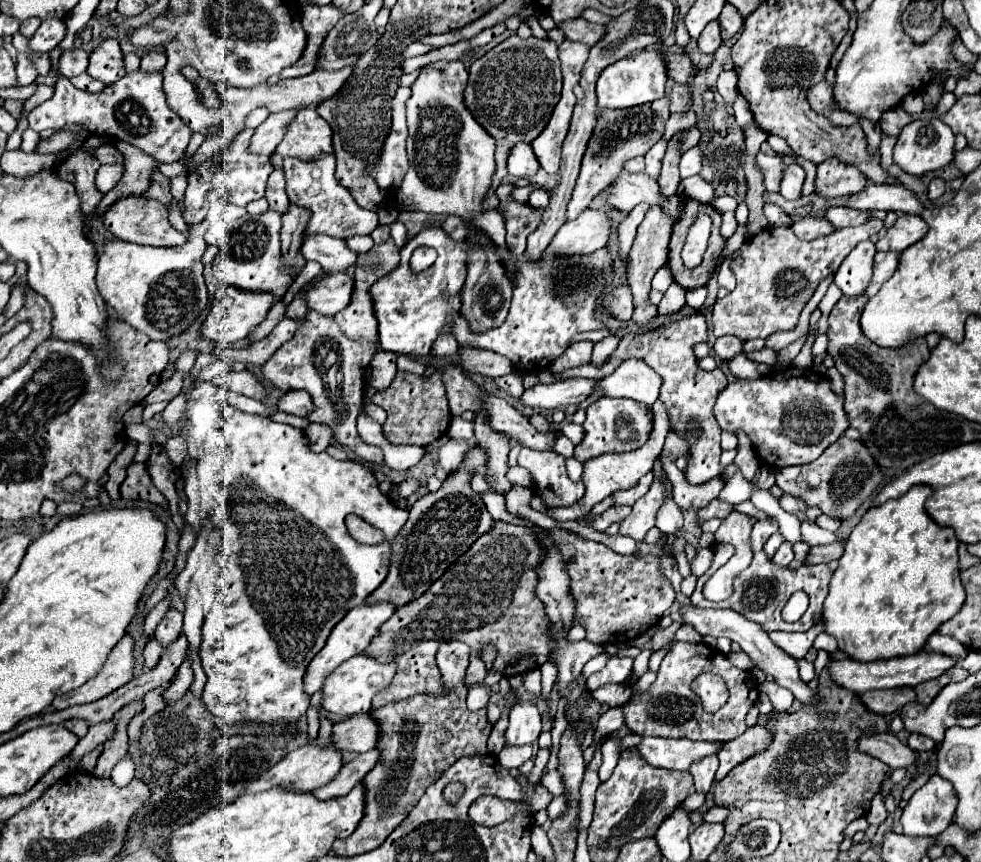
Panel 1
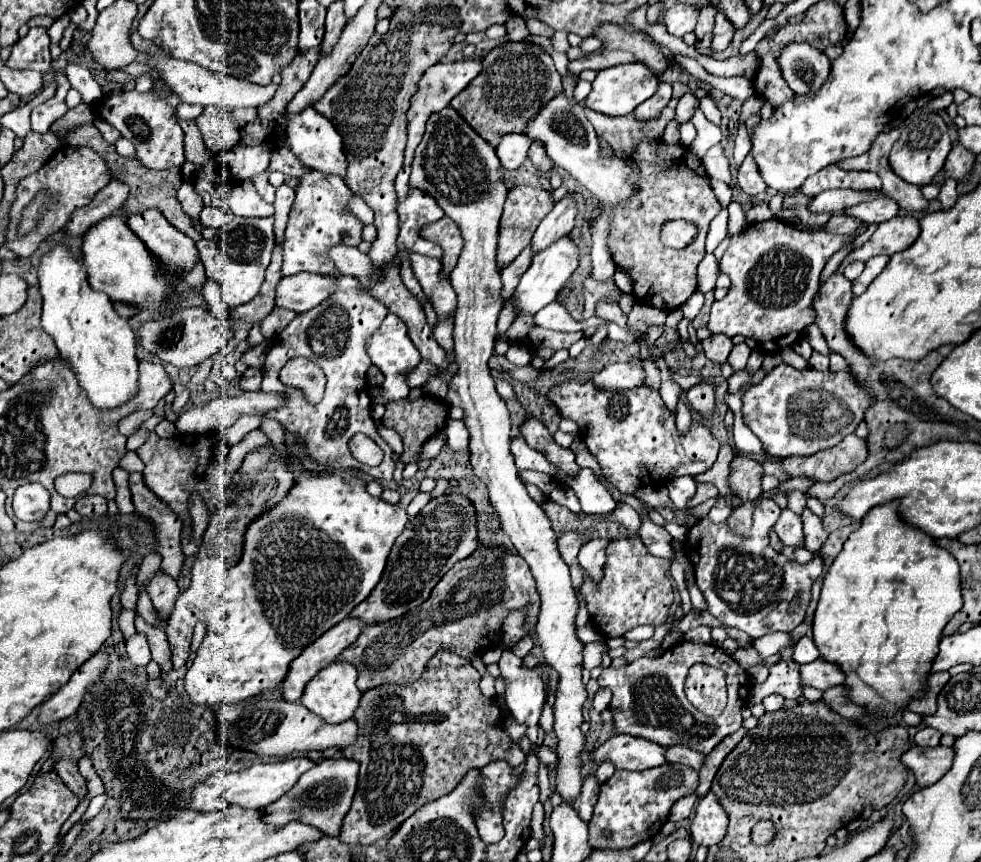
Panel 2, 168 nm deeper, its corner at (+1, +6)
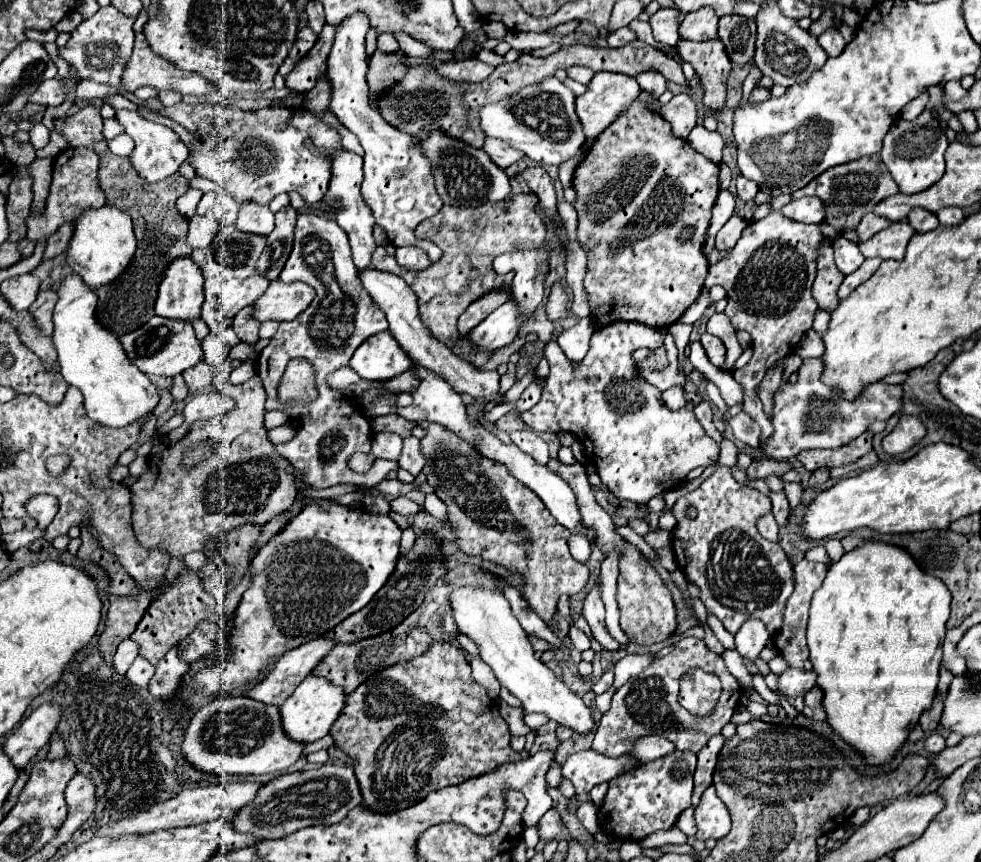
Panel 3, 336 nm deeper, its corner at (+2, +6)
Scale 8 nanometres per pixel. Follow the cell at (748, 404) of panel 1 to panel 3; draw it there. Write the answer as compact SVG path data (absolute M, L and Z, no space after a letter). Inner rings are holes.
M806 358L800 366L796 384L788 382L780 386L774 394L774 436L762 446L762 452L774 460L788 460L802 450L814 448L840 448L860 434L868 430L874 420L888 420L896 412L902 410L902 394L900 386L888 382L876 382L864 390L864 394L856 402L846 402L838 396L836 390L828 388L820 382L822 360Z

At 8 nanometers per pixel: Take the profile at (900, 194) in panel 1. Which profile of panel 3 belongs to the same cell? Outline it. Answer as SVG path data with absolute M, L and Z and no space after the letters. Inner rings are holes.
M814 196L792 200L790 204L782 206L780 212L788 220L804 224L820 224L820 220L824 220L824 204L820 204L820 200L816 200Z

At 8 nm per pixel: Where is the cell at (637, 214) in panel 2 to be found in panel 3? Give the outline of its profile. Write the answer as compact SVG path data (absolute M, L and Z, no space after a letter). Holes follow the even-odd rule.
M638 98L594 140L588 154L574 170L572 188L576 190L578 242L588 256L584 288L594 328L612 322L640 322L650 328L668 328L674 324L696 302L708 274L708 260L702 246L720 190L718 164L692 150L686 140L672 136L670 124L658 112L648 110ZM684 228L692 230L688 238L682 234ZM622 238L640 240L622 244ZM604 304L610 304L612 320L608 320L608 314L594 316L594 310Z

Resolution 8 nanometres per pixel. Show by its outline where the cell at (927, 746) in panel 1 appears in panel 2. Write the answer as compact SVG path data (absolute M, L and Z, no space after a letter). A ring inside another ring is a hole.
M921 728L915 734L915 744L917 746L937 746L939 738L941 738L941 732L937 732L933 728Z

